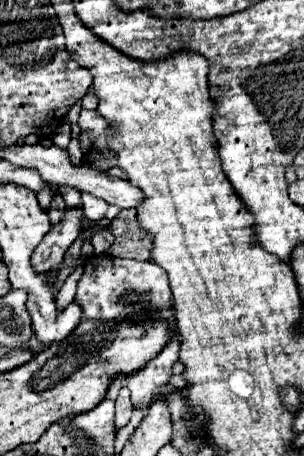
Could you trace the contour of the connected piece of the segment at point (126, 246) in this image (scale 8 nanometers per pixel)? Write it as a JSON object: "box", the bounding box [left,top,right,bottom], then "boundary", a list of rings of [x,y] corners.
{"box":[110,210,152,260],"boundary":[[[122,210],[120,214],[124,216],[118,216],[110,222],[110,230],[116,238],[116,242],[112,244],[110,248],[110,256],[116,256],[116,258],[134,258],[134,260],[152,260],[152,236],[148,236],[148,232],[142,232],[140,224],[136,224],[136,210]]]}

